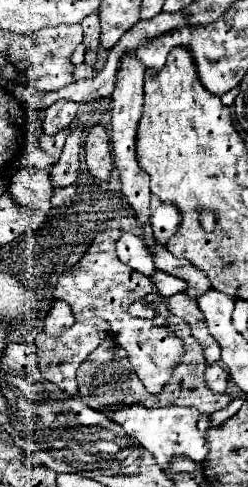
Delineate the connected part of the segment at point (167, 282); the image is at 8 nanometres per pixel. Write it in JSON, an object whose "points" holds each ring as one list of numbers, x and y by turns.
{"points":[[155,271,155,273,151,275,151,281,153,281,153,285,157,287,157,291,159,291,161,295,165,295,165,297,169,297,169,295,173,295,173,293,181,293,181,291,185,289,185,281,175,279,175,277,171,277,171,275,167,275,167,273,161,273,161,271]]}

